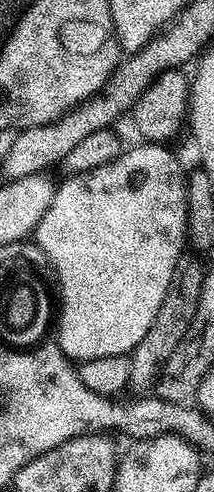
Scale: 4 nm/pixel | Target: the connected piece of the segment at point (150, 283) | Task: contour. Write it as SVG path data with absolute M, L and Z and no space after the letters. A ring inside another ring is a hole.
M142 142L139 148L127 147L112 162L92 170L88 174L71 176L63 179L57 185L52 206L48 206L48 214L40 218L36 229L38 244L42 247L44 255L50 259L54 272L58 275L58 288L62 291L62 313L57 313L56 328L58 324L58 336L56 342L60 350L71 362L81 362L92 358L108 358L109 356L124 356L133 352L135 346L148 334L148 326L156 318L160 310L160 302L164 302L164 294L168 294L168 286L174 277L174 271L178 265L178 259L184 254L188 241L186 238L186 178L187 173L182 172L182 164L169 152L169 147L158 142Z

